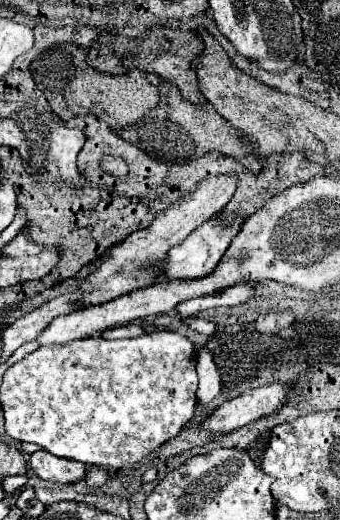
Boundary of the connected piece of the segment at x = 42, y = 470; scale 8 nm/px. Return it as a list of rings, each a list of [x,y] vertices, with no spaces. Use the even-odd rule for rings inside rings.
[[[44,449],[30,455],[30,467],[38,477],[60,485],[76,483],[78,479],[84,477],[84,471],[86,471],[86,465],[72,459],[56,457]]]

